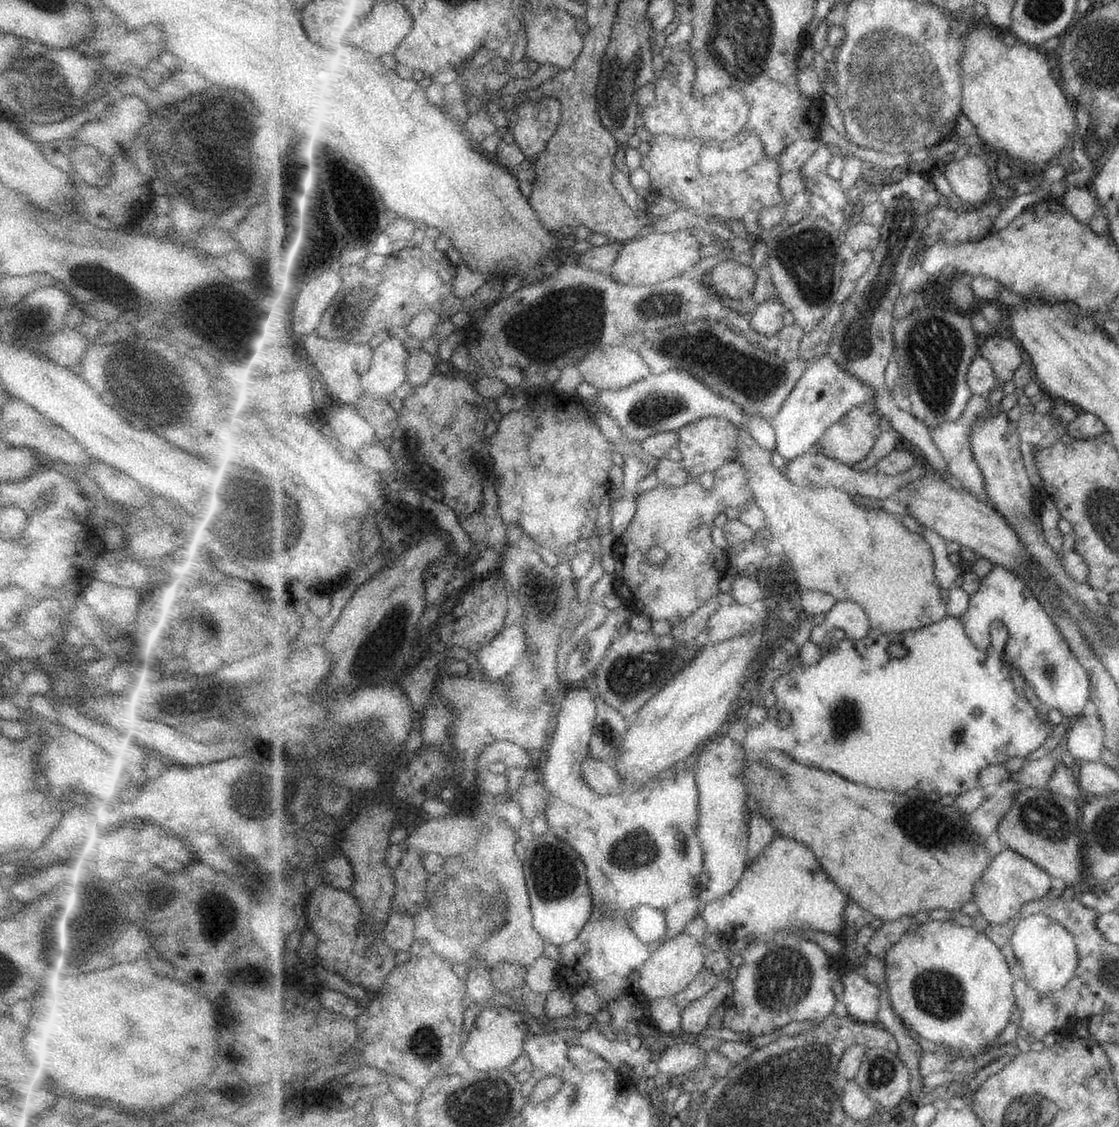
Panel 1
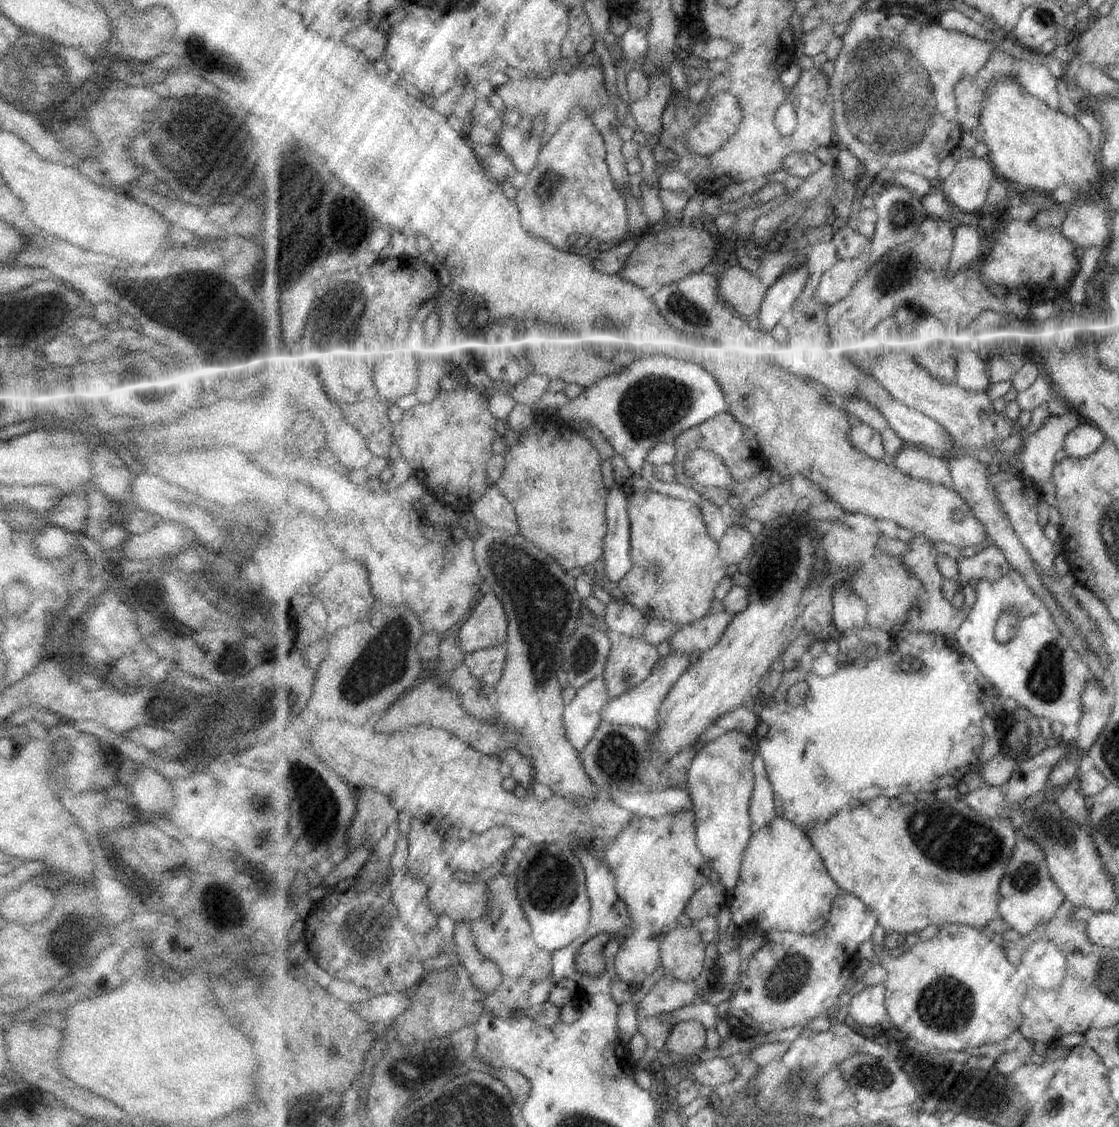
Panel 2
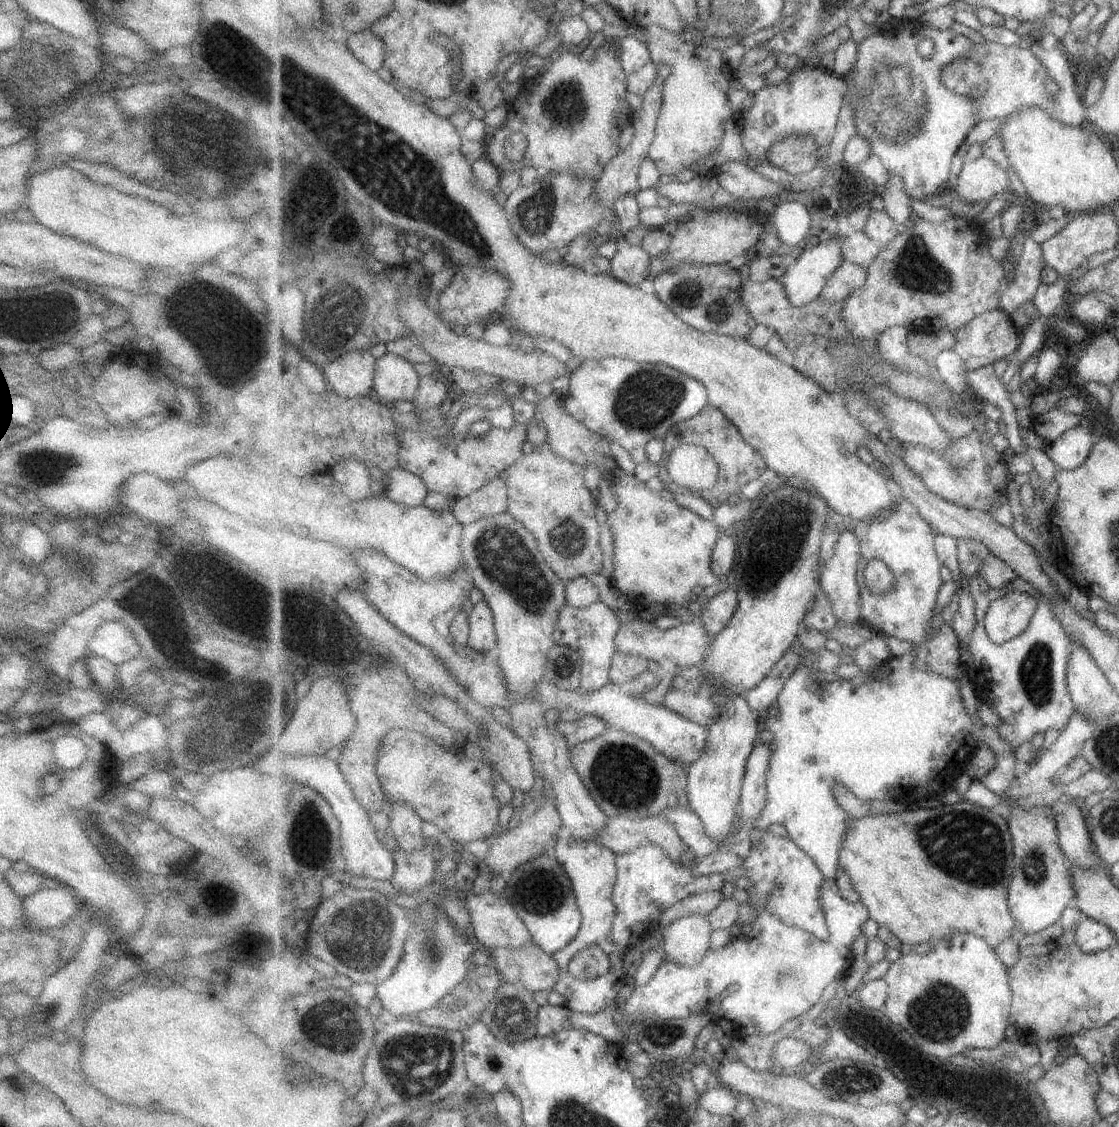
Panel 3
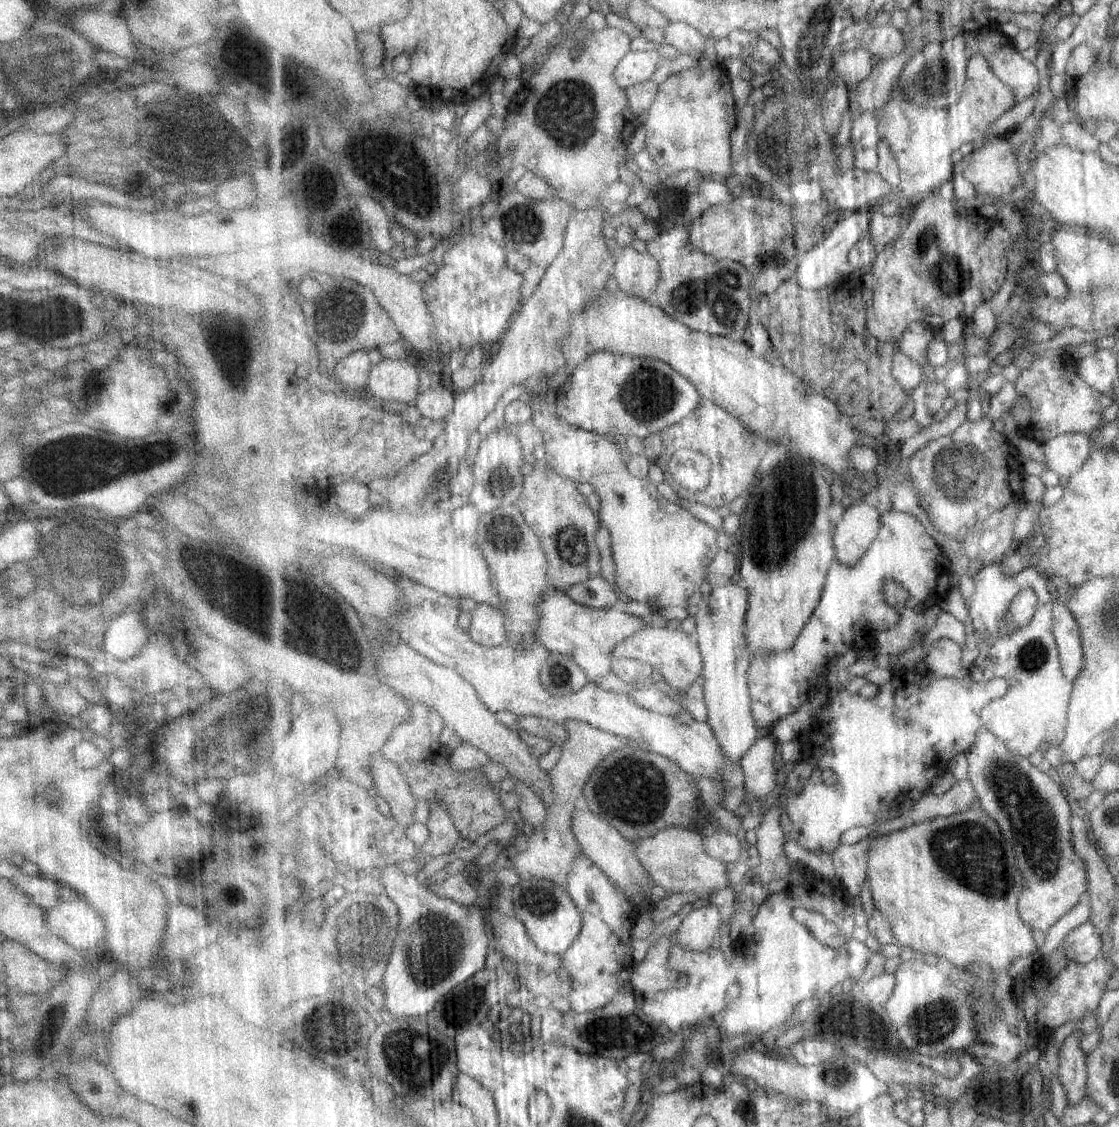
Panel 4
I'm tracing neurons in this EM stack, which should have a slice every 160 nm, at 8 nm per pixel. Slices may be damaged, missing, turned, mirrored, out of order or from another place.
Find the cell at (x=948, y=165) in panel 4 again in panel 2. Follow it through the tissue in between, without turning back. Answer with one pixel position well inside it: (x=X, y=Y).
(x=894, y=95)

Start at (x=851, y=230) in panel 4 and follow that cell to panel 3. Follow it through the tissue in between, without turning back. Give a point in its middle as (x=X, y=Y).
(x=806, y=279)

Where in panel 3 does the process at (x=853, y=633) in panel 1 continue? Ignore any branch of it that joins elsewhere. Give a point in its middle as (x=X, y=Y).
(x=839, y=579)

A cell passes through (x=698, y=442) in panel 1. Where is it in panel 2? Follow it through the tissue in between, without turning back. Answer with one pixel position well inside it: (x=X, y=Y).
(x=725, y=436)

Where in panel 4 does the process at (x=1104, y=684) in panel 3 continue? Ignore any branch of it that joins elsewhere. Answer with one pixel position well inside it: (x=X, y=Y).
(x=1070, y=642)

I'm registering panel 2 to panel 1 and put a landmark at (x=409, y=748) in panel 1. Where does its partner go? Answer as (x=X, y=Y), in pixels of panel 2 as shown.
(x=412, y=754)

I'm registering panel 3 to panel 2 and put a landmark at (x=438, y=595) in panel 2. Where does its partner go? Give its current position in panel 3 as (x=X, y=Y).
(x=433, y=595)

